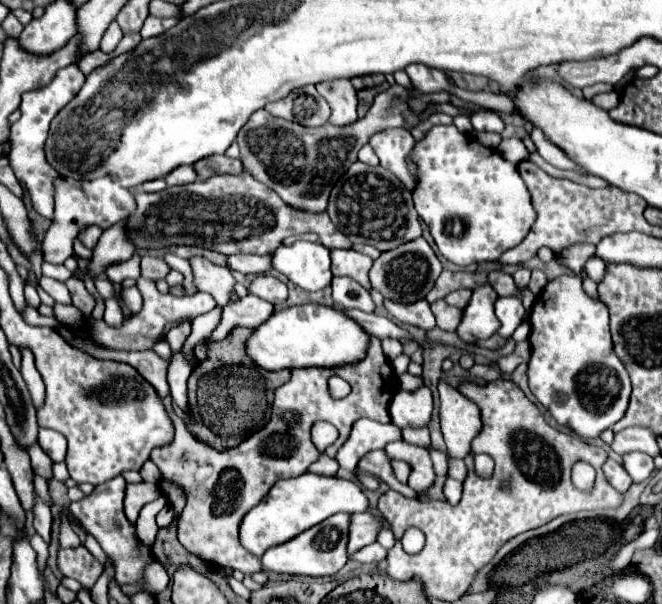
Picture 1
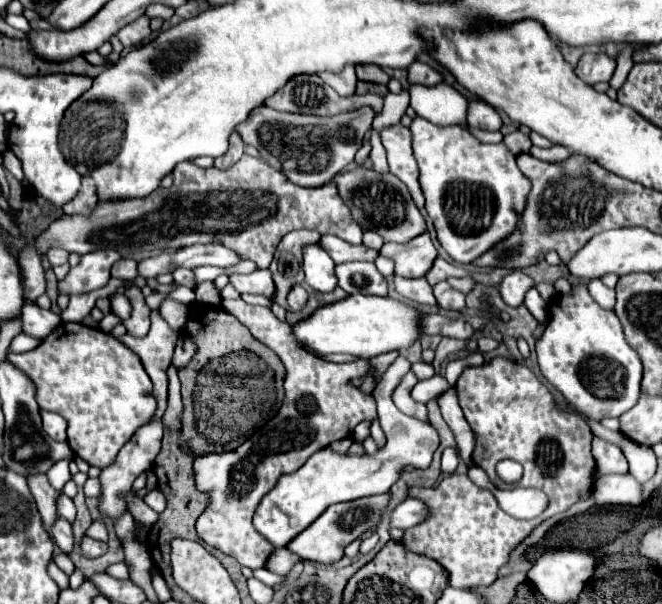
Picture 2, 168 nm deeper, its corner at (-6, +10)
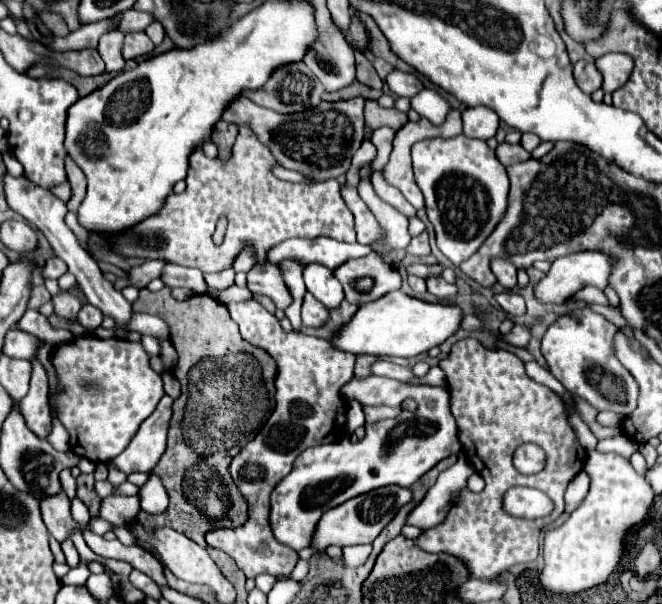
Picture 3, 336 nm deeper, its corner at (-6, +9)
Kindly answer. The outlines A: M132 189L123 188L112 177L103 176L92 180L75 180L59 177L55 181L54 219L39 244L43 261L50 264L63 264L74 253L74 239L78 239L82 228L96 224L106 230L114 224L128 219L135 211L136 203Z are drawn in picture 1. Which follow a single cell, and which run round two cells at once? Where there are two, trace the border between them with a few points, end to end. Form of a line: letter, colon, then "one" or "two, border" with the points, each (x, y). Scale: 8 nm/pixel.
A: one

